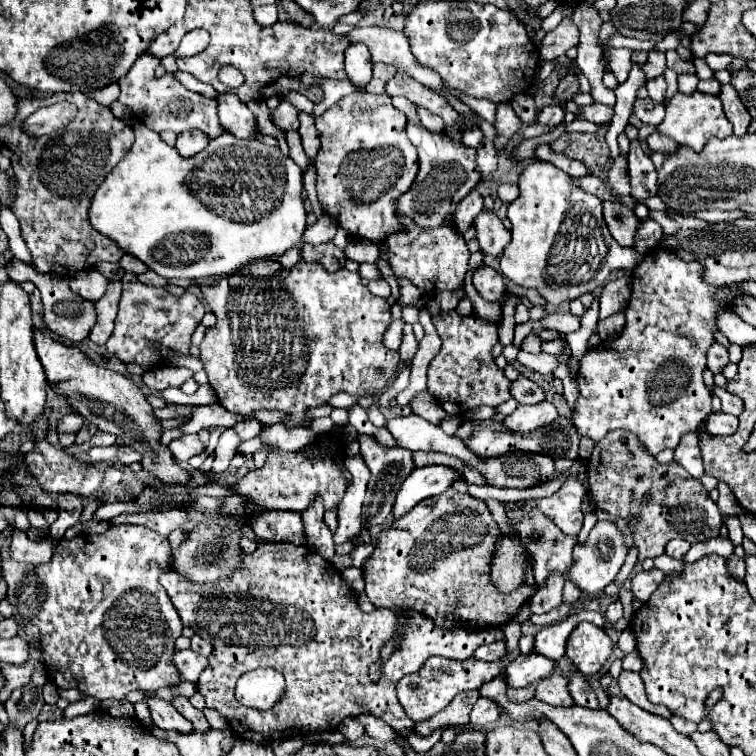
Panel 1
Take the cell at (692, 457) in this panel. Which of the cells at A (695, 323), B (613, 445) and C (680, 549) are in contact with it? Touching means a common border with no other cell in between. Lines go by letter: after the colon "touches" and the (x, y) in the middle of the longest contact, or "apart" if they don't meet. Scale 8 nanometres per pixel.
A: touches (682, 435)
B: touches (684, 470)
C: apart

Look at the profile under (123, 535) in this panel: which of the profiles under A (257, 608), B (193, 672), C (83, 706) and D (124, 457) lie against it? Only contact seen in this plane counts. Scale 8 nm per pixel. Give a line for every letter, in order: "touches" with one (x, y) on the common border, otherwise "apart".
A: touches (169, 597)
B: touches (177, 666)
C: touches (93, 697)
D: apart

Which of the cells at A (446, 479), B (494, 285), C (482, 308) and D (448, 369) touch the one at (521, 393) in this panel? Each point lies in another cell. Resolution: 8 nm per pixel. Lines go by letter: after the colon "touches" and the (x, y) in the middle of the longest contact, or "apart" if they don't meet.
A: apart
B: apart
C: apart
D: touches (509, 389)

